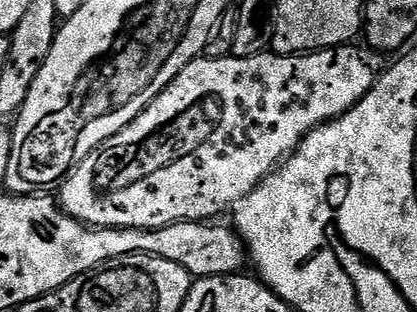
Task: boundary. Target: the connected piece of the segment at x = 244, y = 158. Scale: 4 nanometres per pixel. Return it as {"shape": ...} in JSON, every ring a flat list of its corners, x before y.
{"shape":[[354,45,336,46,329,50,316,50,306,54,277,54,264,52,249,56,248,58,208,58,200,56,174,78,156,98,125,128,121,128,109,140,76,166,66,178,63,179,57,190,57,201,63,211,75,218,84,226,92,228,114,228,116,230,156,230,165,228,174,222,201,222,215,220,218,214,230,211,239,205,244,198,248,198,259,183,271,175,276,168,283,165,289,155,293,154,301,144,301,140,310,130,324,126,327,122,340,118,345,112,353,109,358,102,373,88,377,77,372,51,367,48,354,50]]}

